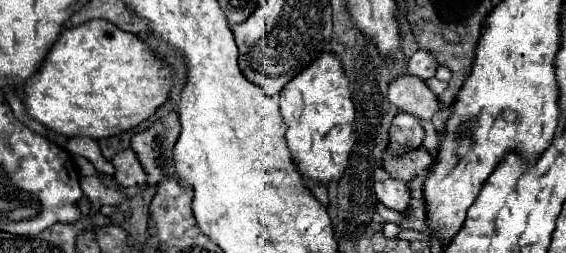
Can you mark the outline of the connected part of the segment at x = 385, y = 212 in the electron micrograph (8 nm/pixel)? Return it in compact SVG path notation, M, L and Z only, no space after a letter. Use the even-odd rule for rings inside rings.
M381 202L377 204L377 214L385 220L385 222L396 223L397 220L401 220L403 218L403 214L401 212L395 212L395 210L391 210L391 208L387 208L387 206L383 206Z

